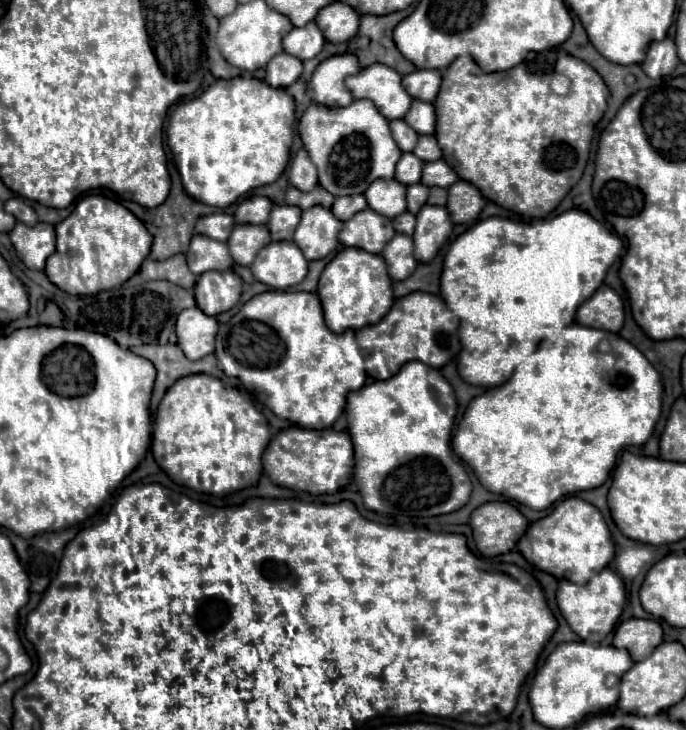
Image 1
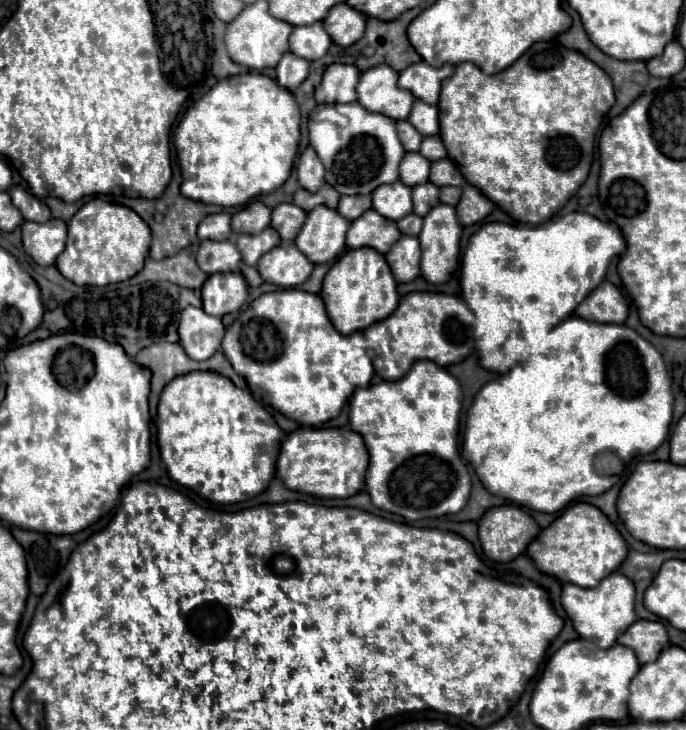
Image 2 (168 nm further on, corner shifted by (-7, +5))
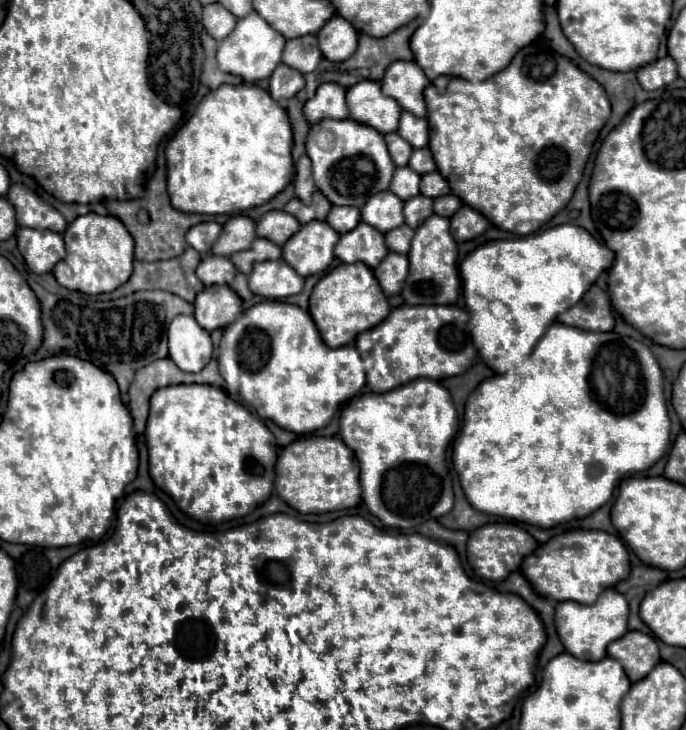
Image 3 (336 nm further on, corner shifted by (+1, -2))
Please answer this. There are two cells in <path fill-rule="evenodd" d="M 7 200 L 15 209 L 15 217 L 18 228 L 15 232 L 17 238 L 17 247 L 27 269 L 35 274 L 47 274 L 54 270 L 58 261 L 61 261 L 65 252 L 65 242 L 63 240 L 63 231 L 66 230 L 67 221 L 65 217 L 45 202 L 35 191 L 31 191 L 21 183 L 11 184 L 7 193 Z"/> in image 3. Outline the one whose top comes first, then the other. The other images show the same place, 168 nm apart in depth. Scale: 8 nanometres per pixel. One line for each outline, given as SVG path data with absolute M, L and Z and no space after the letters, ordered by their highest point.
M11 184L7 200L15 209L16 222L19 227L48 229L60 234L66 230L65 217L39 197L35 191L31 191L23 184Z
M18 226L15 237L27 269L35 274L53 272L58 261L66 256L63 234L48 229L39 230Z

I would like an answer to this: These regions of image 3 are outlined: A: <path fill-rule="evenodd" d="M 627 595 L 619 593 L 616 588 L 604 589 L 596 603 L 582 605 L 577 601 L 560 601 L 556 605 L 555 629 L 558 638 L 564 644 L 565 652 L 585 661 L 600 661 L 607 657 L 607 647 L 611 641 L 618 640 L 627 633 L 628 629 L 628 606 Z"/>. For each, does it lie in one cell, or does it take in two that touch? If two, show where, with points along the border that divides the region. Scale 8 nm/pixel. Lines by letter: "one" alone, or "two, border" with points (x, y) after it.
A: one

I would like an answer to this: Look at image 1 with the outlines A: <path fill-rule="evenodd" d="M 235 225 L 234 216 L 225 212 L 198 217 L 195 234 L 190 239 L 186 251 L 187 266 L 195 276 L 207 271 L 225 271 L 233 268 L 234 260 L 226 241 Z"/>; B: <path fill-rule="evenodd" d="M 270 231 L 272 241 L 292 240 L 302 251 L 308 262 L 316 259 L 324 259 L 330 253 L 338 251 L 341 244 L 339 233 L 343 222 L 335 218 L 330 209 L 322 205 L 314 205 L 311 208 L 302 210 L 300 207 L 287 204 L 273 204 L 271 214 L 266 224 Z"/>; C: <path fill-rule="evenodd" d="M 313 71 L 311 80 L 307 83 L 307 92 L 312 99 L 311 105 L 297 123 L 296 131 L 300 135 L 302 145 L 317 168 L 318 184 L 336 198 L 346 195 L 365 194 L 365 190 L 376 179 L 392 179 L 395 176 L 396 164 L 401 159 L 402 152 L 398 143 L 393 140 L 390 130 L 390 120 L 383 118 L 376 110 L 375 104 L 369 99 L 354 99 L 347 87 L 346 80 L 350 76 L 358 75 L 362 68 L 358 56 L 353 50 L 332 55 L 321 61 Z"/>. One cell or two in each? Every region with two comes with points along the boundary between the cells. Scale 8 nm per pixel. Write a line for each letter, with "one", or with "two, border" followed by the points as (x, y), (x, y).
A: two, border (195, 233), (204, 234), (225, 242)
B: two, border (302, 210), (298, 225), (292, 240)
C: two, border (354, 99), (345, 106), (340, 107), (312, 102)

